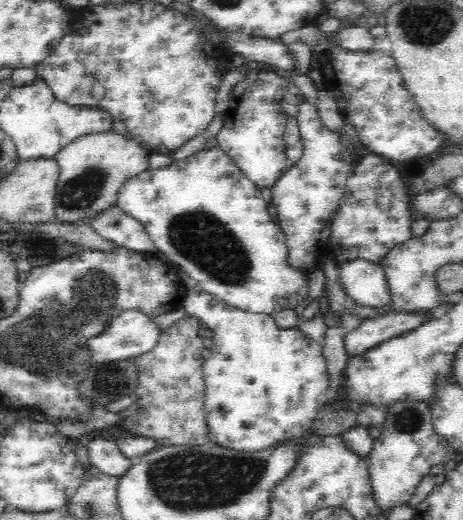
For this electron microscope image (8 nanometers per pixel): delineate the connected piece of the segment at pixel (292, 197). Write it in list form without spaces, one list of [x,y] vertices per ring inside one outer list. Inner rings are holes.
[[[301,94],[297,96],[295,117],[305,150],[301,160],[290,167],[271,189],[271,202],[281,220],[279,227],[286,235],[288,265],[307,274],[317,262],[320,234],[338,210],[344,186],[354,168],[352,153],[343,148],[335,132],[320,123],[316,105],[306,101]]]

